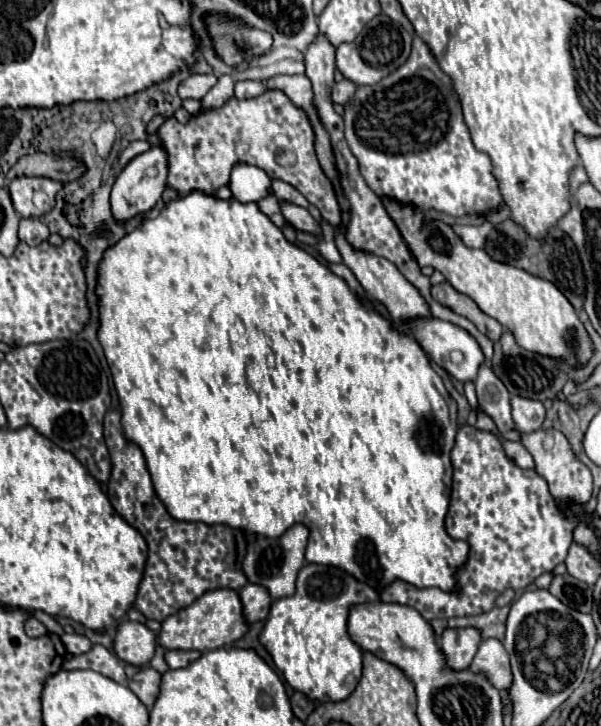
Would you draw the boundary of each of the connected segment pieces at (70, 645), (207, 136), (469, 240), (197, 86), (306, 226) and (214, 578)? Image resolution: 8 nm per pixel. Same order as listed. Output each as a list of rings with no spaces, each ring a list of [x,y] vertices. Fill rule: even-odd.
[[[73,633],[73,635],[63,635],[63,637],[61,637],[61,641],[65,643],[67,651],[69,651],[69,653],[73,653],[73,655],[87,653],[87,651],[91,649],[91,645],[93,645],[85,635],[77,635],[77,633]]]
[[[265,91],[255,99],[229,99],[223,107],[201,111],[191,117],[189,123],[179,123],[169,117],[159,129],[161,145],[169,153],[169,177],[167,185],[179,195],[187,195],[193,189],[215,193],[215,189],[229,183],[231,169],[245,161],[261,167],[271,179],[291,183],[311,205],[321,211],[323,221],[331,227],[341,223],[341,209],[331,181],[319,167],[315,155],[315,135],[303,109],[299,109],[283,91]],[[247,141],[249,151],[241,157],[235,155],[235,143]]]
[[[483,221],[477,227],[473,227],[473,225],[453,225],[453,229],[463,239],[463,243],[467,247],[483,247],[487,243],[487,233],[491,233],[491,229],[493,229],[493,223]]]
[[[191,75],[179,85],[181,99],[201,99],[217,83],[215,75]]]
[[[281,201],[279,207],[281,207],[283,217],[285,217],[289,223],[293,223],[295,229],[301,229],[301,231],[307,231],[307,233],[321,235],[319,223],[309,215],[307,209],[303,209],[303,207],[299,207],[299,205],[293,205],[293,203],[287,203],[287,201]]]
[[[107,411],[103,435],[113,463],[107,497],[115,511],[143,535],[149,547],[143,579],[139,583],[133,607],[139,609],[147,619],[161,623],[169,615],[189,607],[205,591],[219,587],[237,591],[243,587],[247,577],[245,573],[239,573],[239,569],[243,569],[245,545],[239,545],[237,531],[229,525],[207,525],[173,519],[153,489],[141,449],[123,437],[121,415],[117,411]]]

